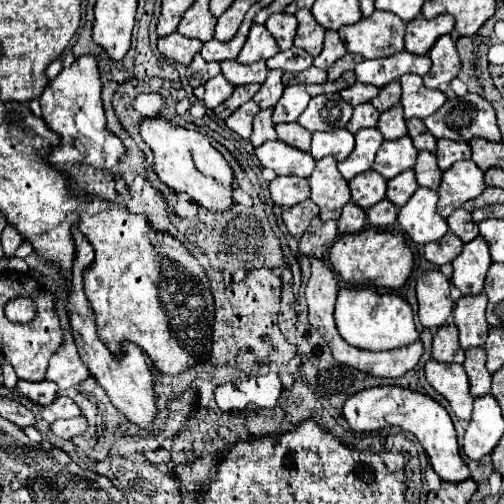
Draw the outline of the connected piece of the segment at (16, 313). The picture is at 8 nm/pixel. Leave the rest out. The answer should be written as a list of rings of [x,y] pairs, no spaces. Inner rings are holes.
[[[17,297],[7,303],[5,315],[13,323],[29,323],[35,317],[35,303],[31,297]]]

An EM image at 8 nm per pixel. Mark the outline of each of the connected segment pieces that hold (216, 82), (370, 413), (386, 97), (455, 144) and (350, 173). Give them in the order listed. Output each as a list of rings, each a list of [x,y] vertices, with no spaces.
[[[217,75],[217,77],[209,79],[205,85],[197,87],[197,89],[193,91],[193,95],[195,95],[199,101],[203,101],[207,109],[215,109],[215,107],[221,105],[227,97],[231,97],[233,89],[235,89],[235,87],[233,87],[223,75]]]
[[[369,387],[359,391],[357,395],[351,395],[345,405],[343,405],[343,417],[349,423],[353,431],[375,431],[383,427],[403,427],[405,431],[411,431],[421,447],[425,449],[429,463],[433,465],[435,473],[449,483],[465,481],[469,477],[469,467],[459,455],[459,445],[457,445],[457,433],[451,423],[449,413],[431,397],[409,391],[403,387]]]
[[[393,81],[393,83],[387,83],[385,87],[381,87],[379,95],[375,99],[371,99],[371,103],[377,111],[383,113],[383,111],[391,109],[393,105],[397,105],[399,99],[401,99],[401,85],[399,85],[399,81]]]
[[[439,139],[437,141],[437,151],[435,151],[437,163],[441,171],[447,171],[455,161],[461,159],[471,159],[471,147],[465,141],[449,141],[449,139]]]
[[[361,129],[355,135],[355,149],[345,161],[339,163],[339,173],[349,181],[359,173],[369,171],[381,143],[383,143],[383,135],[379,133],[379,129]]]

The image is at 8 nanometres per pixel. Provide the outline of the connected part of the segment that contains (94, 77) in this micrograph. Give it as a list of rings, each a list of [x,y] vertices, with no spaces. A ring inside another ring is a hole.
[[[93,55],[77,57],[69,67],[63,67],[61,73],[51,79],[39,97],[45,125],[61,137],[61,143],[55,151],[49,151],[47,163],[87,163],[97,169],[109,169],[119,163],[125,153],[123,143],[113,135],[105,125],[105,113],[101,103],[101,71]]]

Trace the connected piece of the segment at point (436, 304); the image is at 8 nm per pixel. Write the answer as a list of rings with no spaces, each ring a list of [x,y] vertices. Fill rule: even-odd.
[[[439,269],[423,271],[417,279],[415,289],[417,289],[421,325],[427,329],[441,327],[453,311],[449,279]]]

